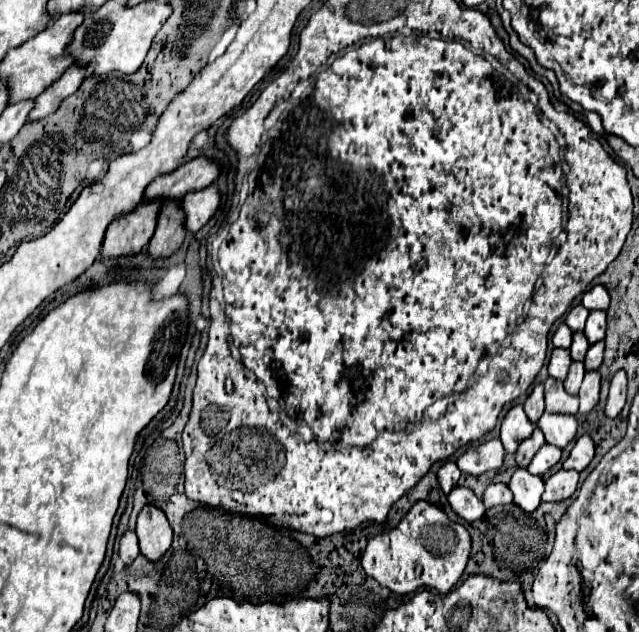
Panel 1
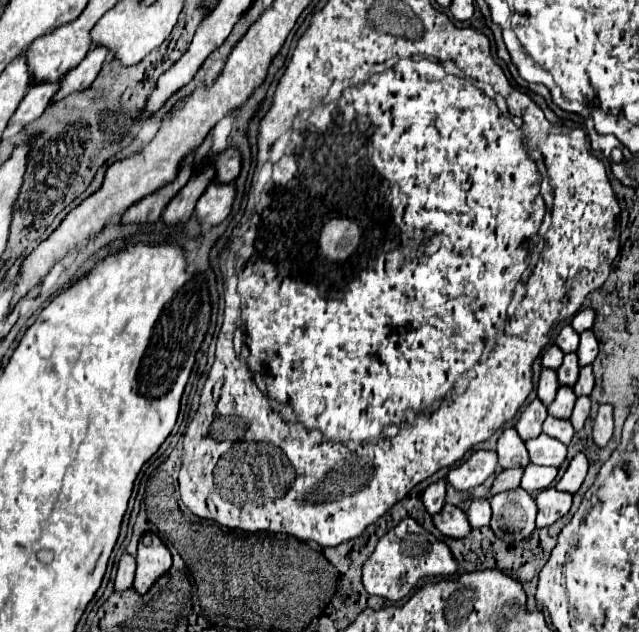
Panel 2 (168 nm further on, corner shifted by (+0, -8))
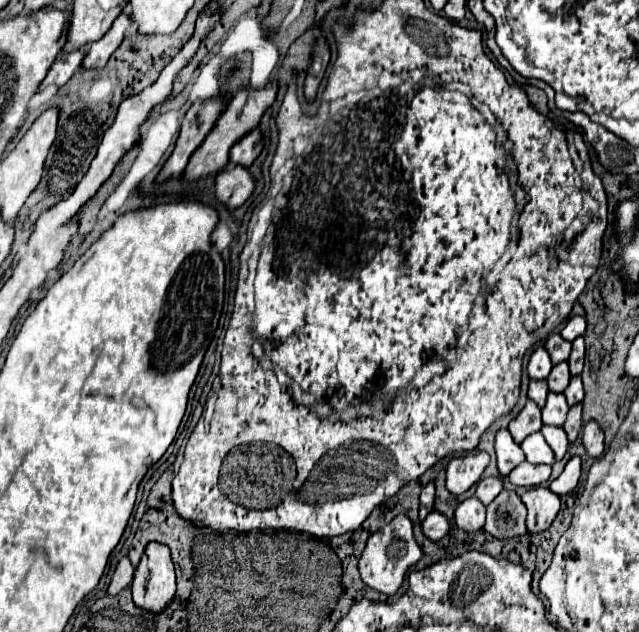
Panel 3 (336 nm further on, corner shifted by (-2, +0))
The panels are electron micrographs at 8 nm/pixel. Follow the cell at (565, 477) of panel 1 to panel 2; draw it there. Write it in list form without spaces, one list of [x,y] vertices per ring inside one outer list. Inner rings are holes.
[[[554,487],[540,491],[536,497],[538,505],[538,515],[536,515],[536,527],[548,527],[554,521],[558,521],[562,515],[568,513],[572,505],[572,495],[570,493],[560,493]]]

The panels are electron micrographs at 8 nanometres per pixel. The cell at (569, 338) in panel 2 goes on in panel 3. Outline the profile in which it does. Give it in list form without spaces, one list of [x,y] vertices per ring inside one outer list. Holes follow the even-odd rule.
[[[552,333],[546,341],[544,341],[544,347],[548,349],[550,357],[552,357],[552,363],[560,363],[564,359],[568,359],[570,351],[572,351],[572,343],[566,341],[560,333]]]

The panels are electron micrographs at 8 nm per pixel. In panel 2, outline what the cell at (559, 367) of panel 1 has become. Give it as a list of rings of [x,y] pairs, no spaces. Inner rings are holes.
[[[542,369],[540,373],[540,381],[538,381],[538,399],[544,405],[550,405],[556,397],[558,391],[558,379],[556,379],[556,371],[550,369]]]

